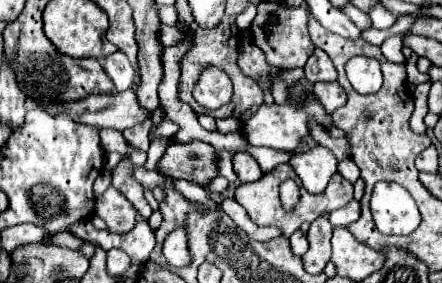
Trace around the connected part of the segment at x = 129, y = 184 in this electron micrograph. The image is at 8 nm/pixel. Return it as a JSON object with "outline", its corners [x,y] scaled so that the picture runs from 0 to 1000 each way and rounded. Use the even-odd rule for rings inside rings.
{"outline":[[[290,555],[276,562],[262,583],[262,597],[253,604],[253,654],[308,731],[308,746],[326,774],[335,774],[339,767],[339,724],[335,724],[335,710],[326,696],[321,654],[299,625],[299,597],[303,597],[303,583],[294,576],[294,562]]]}

